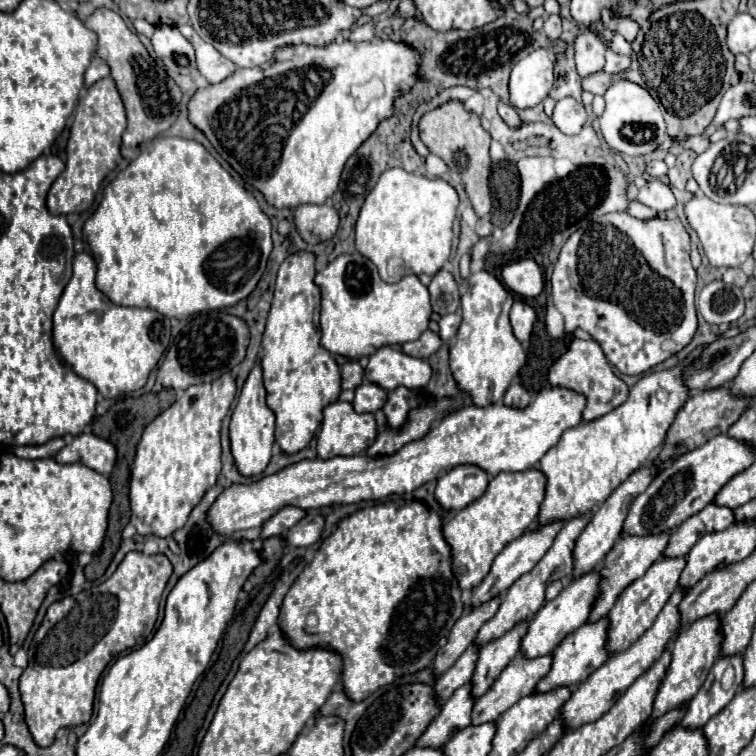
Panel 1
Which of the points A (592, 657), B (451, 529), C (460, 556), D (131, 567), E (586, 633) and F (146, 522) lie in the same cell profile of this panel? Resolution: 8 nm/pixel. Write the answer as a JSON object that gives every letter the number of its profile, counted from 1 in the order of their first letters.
{"A":1,"B":2,"C":2,"D":3,"E":1,"F":4}

